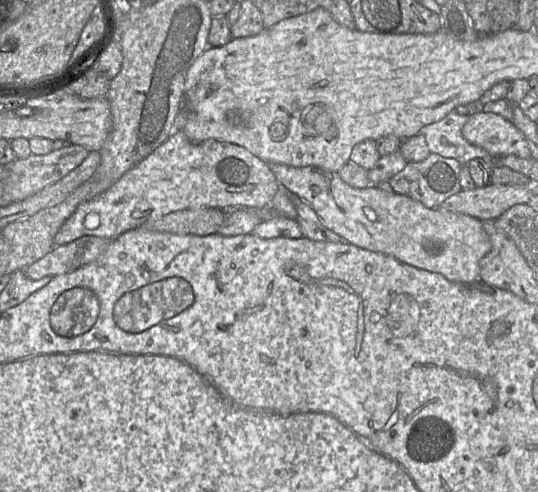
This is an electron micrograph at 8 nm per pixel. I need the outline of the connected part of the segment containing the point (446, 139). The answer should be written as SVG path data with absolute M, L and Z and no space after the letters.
M453 110L440 121L424 126L419 133L425 137L430 153L453 158L461 165L475 158L491 160L488 152L470 144L462 136L462 127L468 119L469 116Z

